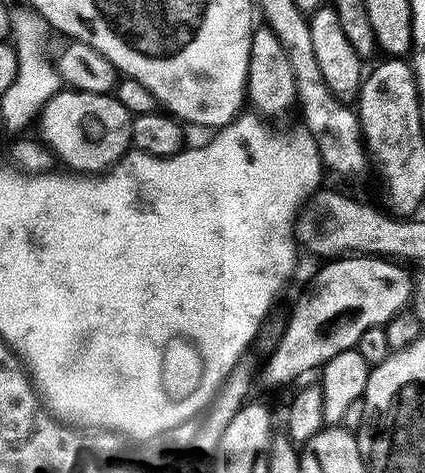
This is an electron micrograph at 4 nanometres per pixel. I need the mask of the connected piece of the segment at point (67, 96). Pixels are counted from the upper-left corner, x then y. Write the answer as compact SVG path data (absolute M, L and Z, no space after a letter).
M60 90L46 101L39 118L39 128L43 131L42 143L50 149L58 163L60 160L64 164L62 165L64 169L75 174L102 174L108 168L112 168L132 147L131 122L133 117L125 110L125 106L111 94Z

